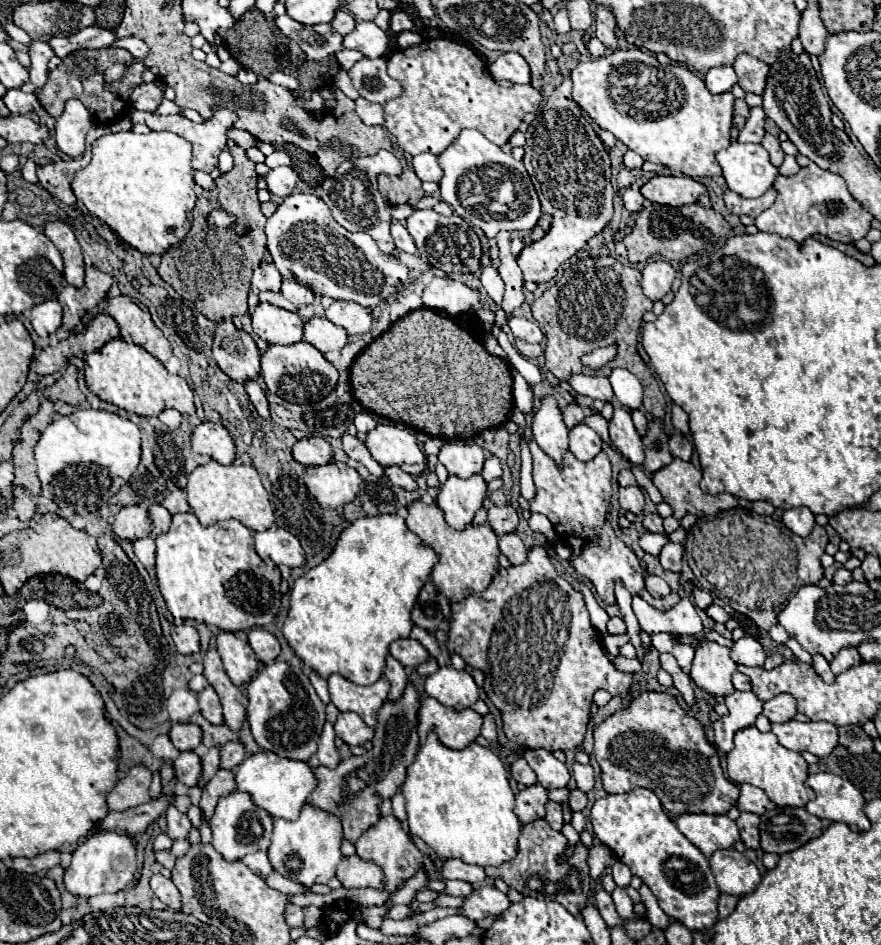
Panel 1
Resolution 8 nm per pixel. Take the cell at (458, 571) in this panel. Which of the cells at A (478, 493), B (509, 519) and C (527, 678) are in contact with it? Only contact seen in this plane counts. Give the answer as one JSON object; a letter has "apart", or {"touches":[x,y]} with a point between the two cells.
{"A":{"touches":[446,521]},"B":{"touches":[491,529]},"C":{"touches":[480,591]}}

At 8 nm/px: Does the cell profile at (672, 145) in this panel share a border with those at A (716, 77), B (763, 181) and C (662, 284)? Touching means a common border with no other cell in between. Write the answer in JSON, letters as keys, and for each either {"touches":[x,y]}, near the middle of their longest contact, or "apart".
{"A":{"touches":[711,92]},"B":{"touches":[718,161]},"C":"apart"}

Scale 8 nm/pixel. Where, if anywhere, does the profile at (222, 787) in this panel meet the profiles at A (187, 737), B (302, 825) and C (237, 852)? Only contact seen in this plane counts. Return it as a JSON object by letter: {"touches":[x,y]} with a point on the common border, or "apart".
{"A":"apart","B":"apart","C":{"touches":[218,801]}}

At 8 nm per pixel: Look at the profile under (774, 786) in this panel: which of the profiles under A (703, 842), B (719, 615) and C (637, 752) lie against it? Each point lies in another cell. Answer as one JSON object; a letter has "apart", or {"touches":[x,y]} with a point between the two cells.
{"A":"apart","B":"apart","C":{"touches":[732,781]}}

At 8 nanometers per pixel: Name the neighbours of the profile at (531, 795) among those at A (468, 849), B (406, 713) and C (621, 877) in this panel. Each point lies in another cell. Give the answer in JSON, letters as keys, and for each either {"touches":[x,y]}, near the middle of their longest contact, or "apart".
{"A":{"touches":[515,812]},"B":"apart","C":"apart"}

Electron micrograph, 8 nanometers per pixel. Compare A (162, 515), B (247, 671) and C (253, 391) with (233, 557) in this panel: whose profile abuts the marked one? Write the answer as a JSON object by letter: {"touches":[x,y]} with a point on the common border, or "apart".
{"A":{"touches":[167,530]},"B":{"touches":[228,631]},"C":"apart"}

